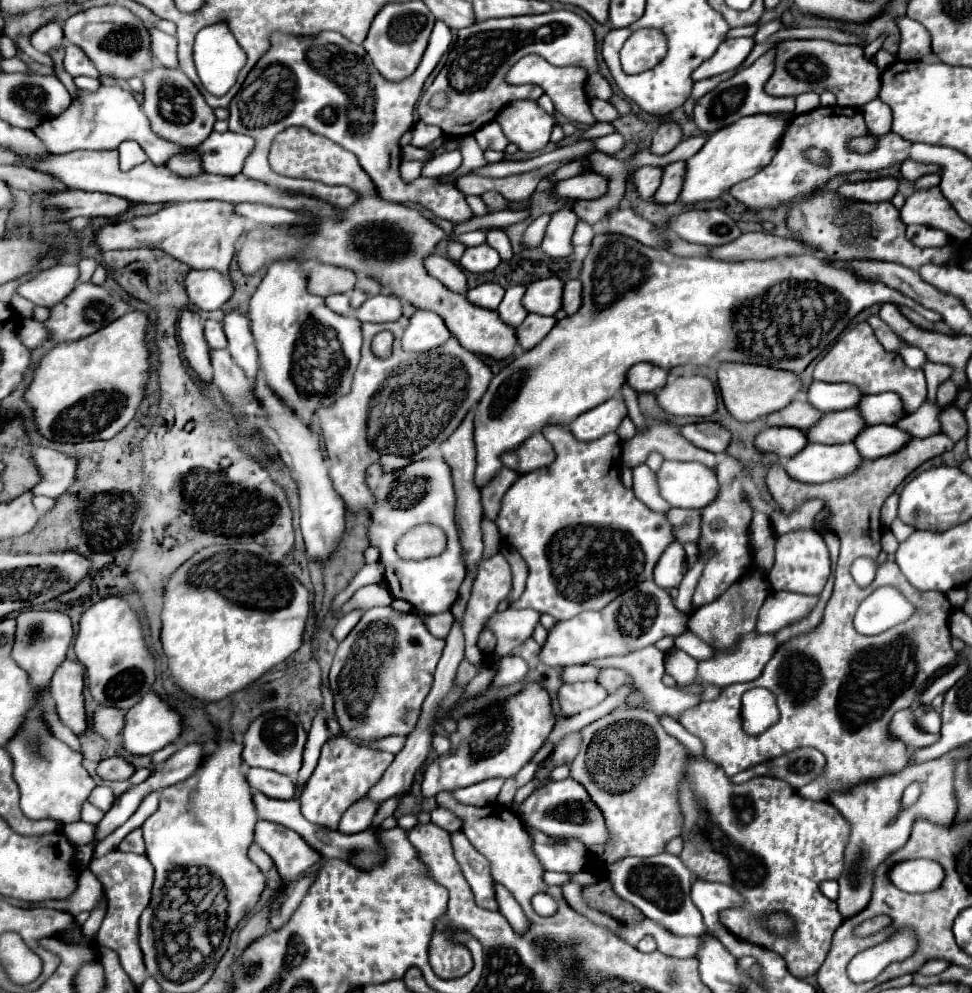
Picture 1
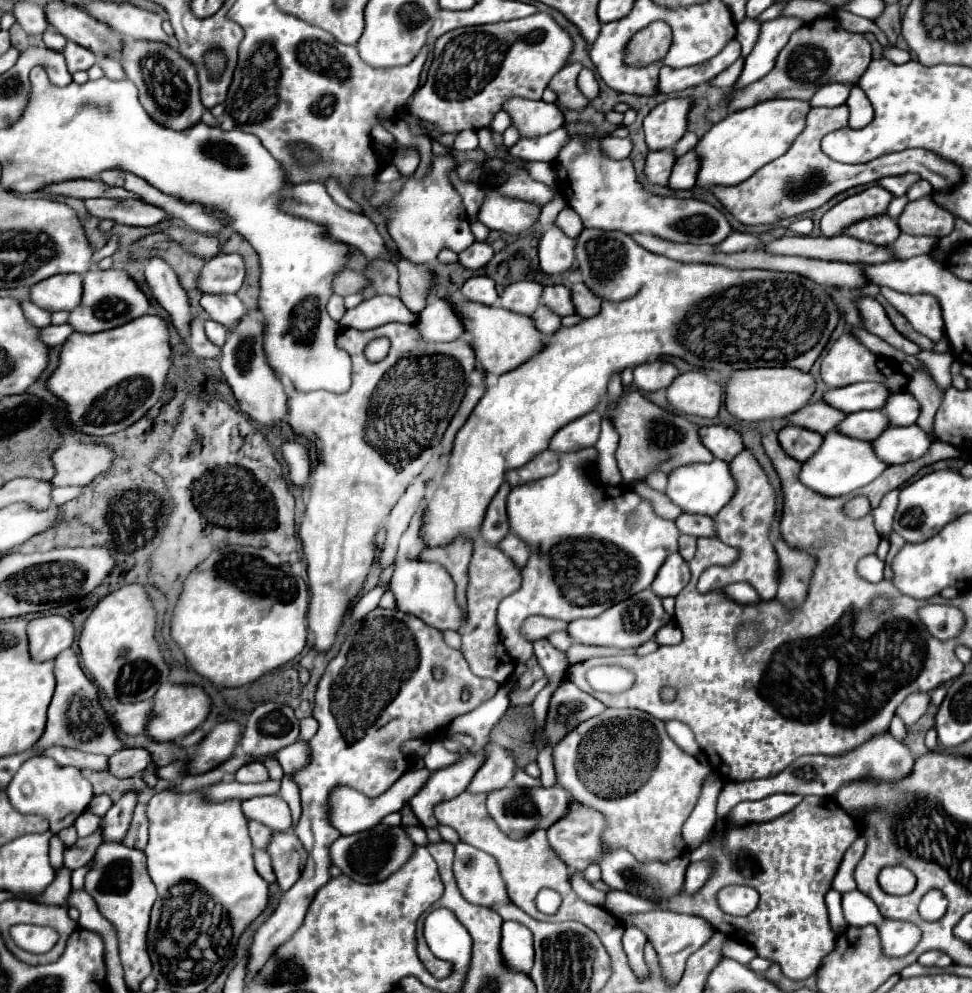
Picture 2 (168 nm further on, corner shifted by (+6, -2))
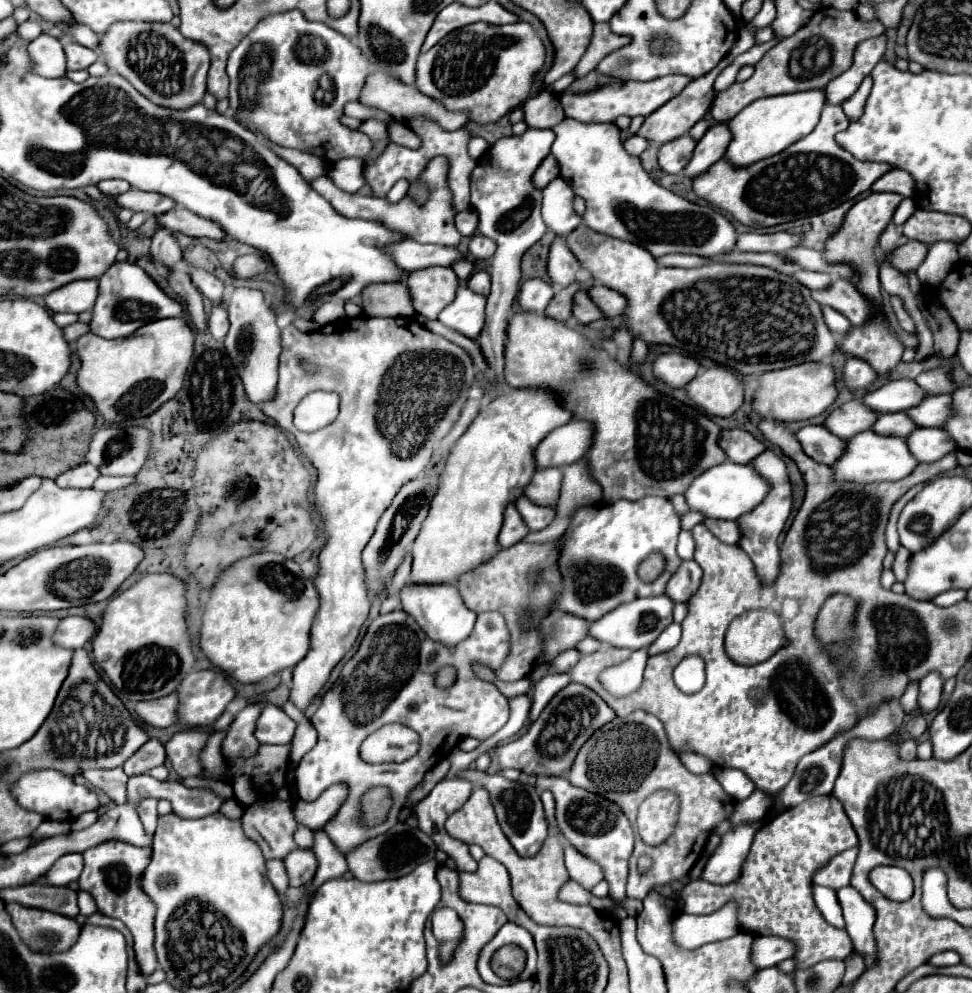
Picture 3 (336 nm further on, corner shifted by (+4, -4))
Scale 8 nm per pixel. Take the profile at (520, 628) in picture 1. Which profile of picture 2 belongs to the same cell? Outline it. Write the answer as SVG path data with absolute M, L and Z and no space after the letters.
M530 615L522 623L522 637L526 637L528 641L536 641L536 639L544 639L552 631L564 631L564 629L566 629L564 621L554 621L554 619L540 617L540 615Z

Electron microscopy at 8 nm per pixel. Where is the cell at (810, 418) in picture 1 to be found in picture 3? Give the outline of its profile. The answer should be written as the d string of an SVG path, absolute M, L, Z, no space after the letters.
M852 399L844 403L842 407L834 409L826 419L826 429L842 439L850 439L852 435L858 435L860 431L868 431L872 423L878 419L880 413L868 411L860 399Z

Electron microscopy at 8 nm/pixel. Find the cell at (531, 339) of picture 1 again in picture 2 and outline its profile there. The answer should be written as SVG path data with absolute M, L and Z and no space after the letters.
M540 305L540 307L536 309L536 313L530 315L530 317L532 317L536 329L538 329L540 333L544 333L544 335L552 335L552 333L560 327L560 317L558 317L556 313L552 313L552 311L550 311L548 307L544 307L544 305Z

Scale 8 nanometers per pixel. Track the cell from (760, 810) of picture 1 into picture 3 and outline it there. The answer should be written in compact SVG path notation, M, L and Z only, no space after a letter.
M834 795L810 797L802 805L786 809L770 819L754 835L750 855L742 865L742 877L728 885L715 885L702 879L691 881L678 899L667 898L665 903L674 911L708 915L718 911L726 901L736 901L740 907L738 921L744 931L758 935L780 935L796 943L798 949L794 959L798 961L798 969L826 959L844 961L854 953L852 941L848 939L846 931L826 923L814 905L812 873L820 867L820 863L828 863L832 855L838 855L856 845L858 835L846 817L842 803Z

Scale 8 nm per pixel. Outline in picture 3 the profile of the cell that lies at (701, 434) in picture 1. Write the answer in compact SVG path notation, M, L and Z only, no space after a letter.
M742 429L722 431L720 447L726 451L728 459L732 459L734 463L750 463L766 449L762 441L758 441L752 433Z

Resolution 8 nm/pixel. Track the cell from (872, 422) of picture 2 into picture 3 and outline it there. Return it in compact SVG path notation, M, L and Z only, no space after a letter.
M890 413L890 415L880 415L878 421L874 423L872 431L878 435L896 435L896 437L908 437L916 427L912 419L908 419L908 413Z

